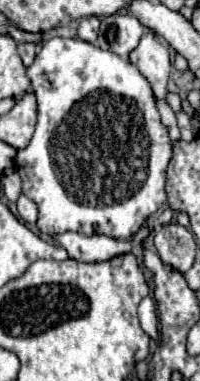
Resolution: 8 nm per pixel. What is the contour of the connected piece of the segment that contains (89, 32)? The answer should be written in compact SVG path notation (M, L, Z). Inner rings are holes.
M83 17L79 31L77 31L79 39L93 43L97 39L97 33L99 33L99 23L101 23L99 17Z

